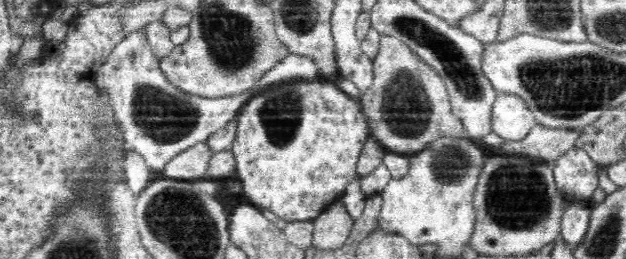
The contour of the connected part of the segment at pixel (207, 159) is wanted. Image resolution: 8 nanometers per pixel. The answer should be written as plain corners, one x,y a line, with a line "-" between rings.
204,140
176,156
161,175
174,180
207,179
207,168
210,167
214,154
216,153
210,151

